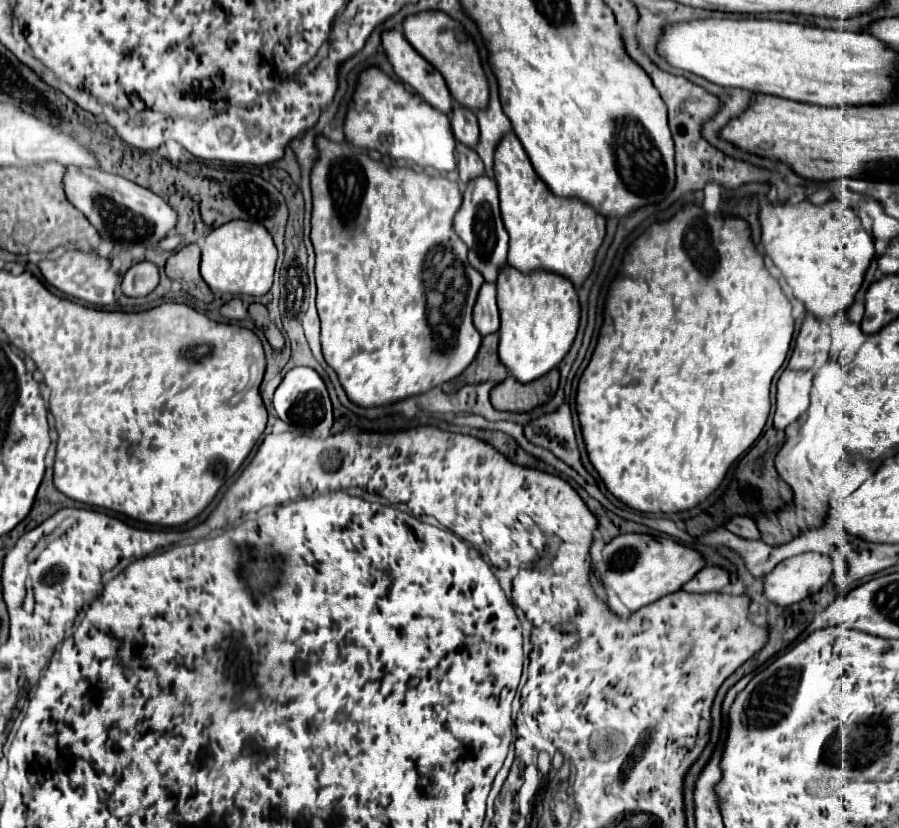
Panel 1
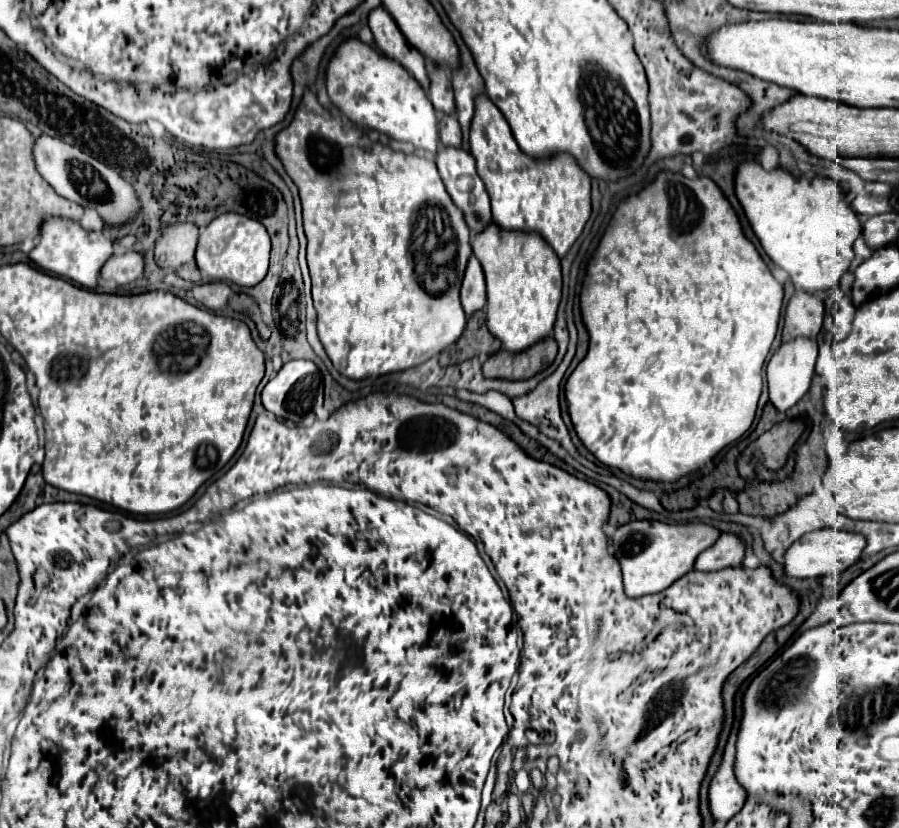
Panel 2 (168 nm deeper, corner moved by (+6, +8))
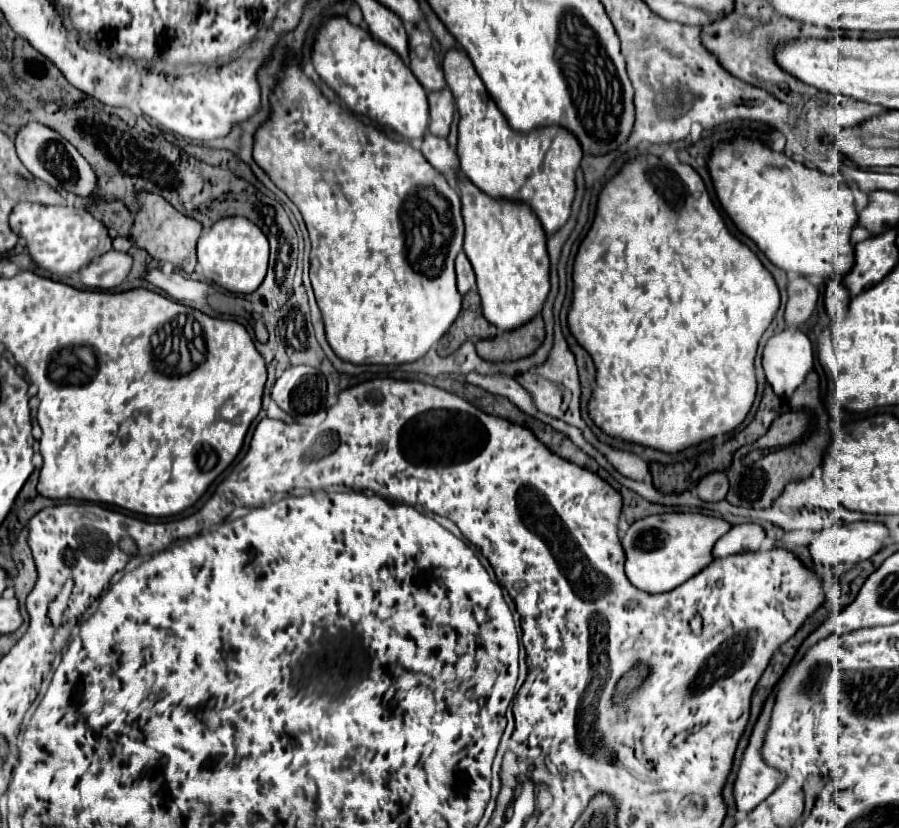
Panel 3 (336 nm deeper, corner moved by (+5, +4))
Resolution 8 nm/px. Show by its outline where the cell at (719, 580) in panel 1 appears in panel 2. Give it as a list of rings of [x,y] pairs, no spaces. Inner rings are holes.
[[[724,532],[714,546],[706,548],[698,560],[696,560],[696,570],[702,572],[712,572],[712,570],[722,570],[728,566],[740,566],[742,558],[744,558],[744,550],[746,544],[742,538],[738,538],[736,534]]]

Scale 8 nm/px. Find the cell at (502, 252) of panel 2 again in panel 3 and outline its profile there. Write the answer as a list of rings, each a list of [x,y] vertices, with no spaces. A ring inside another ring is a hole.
[[[465,176],[459,182],[465,220],[463,252],[477,276],[483,316],[499,332],[515,330],[515,326],[529,322],[533,314],[541,314],[551,292],[545,230],[529,206],[487,198]]]

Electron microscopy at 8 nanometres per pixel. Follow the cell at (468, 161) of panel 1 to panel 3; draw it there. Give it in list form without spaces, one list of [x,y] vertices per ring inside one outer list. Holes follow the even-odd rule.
[[[449,88],[441,92],[429,92],[429,132],[439,138],[447,138],[453,122],[453,94]]]

